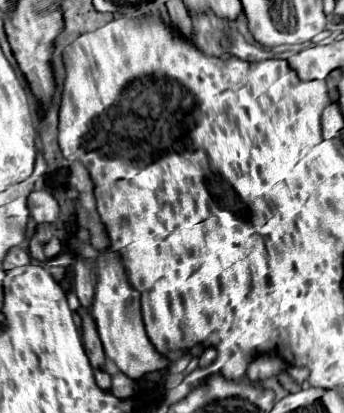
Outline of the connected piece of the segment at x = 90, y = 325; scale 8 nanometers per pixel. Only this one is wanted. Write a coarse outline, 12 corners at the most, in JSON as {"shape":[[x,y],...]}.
{"shape":[[80,309],[92,369],[106,371],[106,355],[90,311]]}

